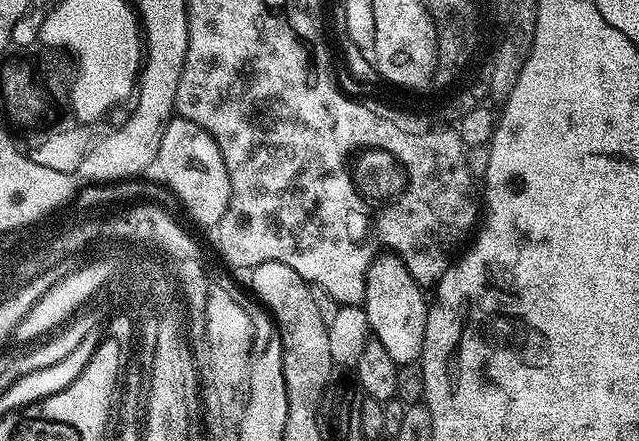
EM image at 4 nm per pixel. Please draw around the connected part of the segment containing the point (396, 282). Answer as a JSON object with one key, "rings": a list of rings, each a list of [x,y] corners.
{"rings":[[[400,254],[384,255],[375,256],[372,265],[368,267],[362,307],[371,335],[378,342],[382,342],[382,346],[386,346],[386,351],[389,352],[390,358],[394,358],[397,366],[414,364],[421,359],[424,351],[429,301],[426,299],[425,289],[416,281],[413,269],[410,270],[404,265]]]}

